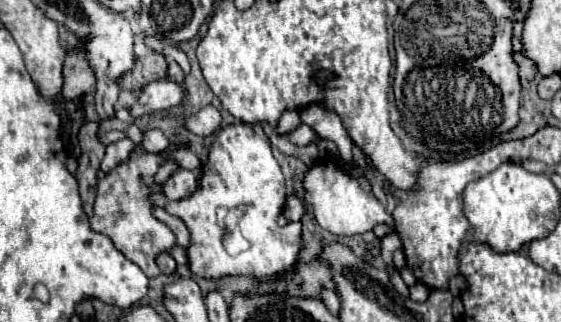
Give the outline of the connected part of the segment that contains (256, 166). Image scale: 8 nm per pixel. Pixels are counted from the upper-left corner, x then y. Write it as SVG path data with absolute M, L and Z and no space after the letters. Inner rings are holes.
M248 123L226 125L226 127L222 127L220 131L216 131L214 135L216 135L216 139L214 139L214 143L208 147L208 159L206 159L206 161L202 161L202 165L200 165L198 189L196 189L196 191L192 191L192 195L188 195L188 197L184 197L184 199L178 199L178 201L172 201L172 199L168 199L168 197L166 197L166 195L162 195L162 193L152 193L152 195L150 195L150 201L152 201L154 205L162 207L164 211L168 211L170 215L174 215L174 217L182 219L182 221L184 221L184 225L188 227L188 231L190 231L190 245L186 247L186 255L188 255L188 267L190 267L190 271L192 271L194 275L198 275L198 277L252 275L252 277L258 277L258 279L274 279L278 273L282 273L282 271L290 269L290 267L296 263L296 257L298 257L298 251L300 251L300 245L302 245L302 243L300 243L300 231L302 231L302 227L280 227L280 225L276 223L276 219L278 219L278 215L282 213L284 203L286 203L286 181L284 181L282 169L280 169L278 161L276 161L276 159L274 159L274 155L272 155L270 141L268 141L268 139L264 139L262 135L258 135L258 133L254 131L254 127L252 127L252 125L248 125Z

